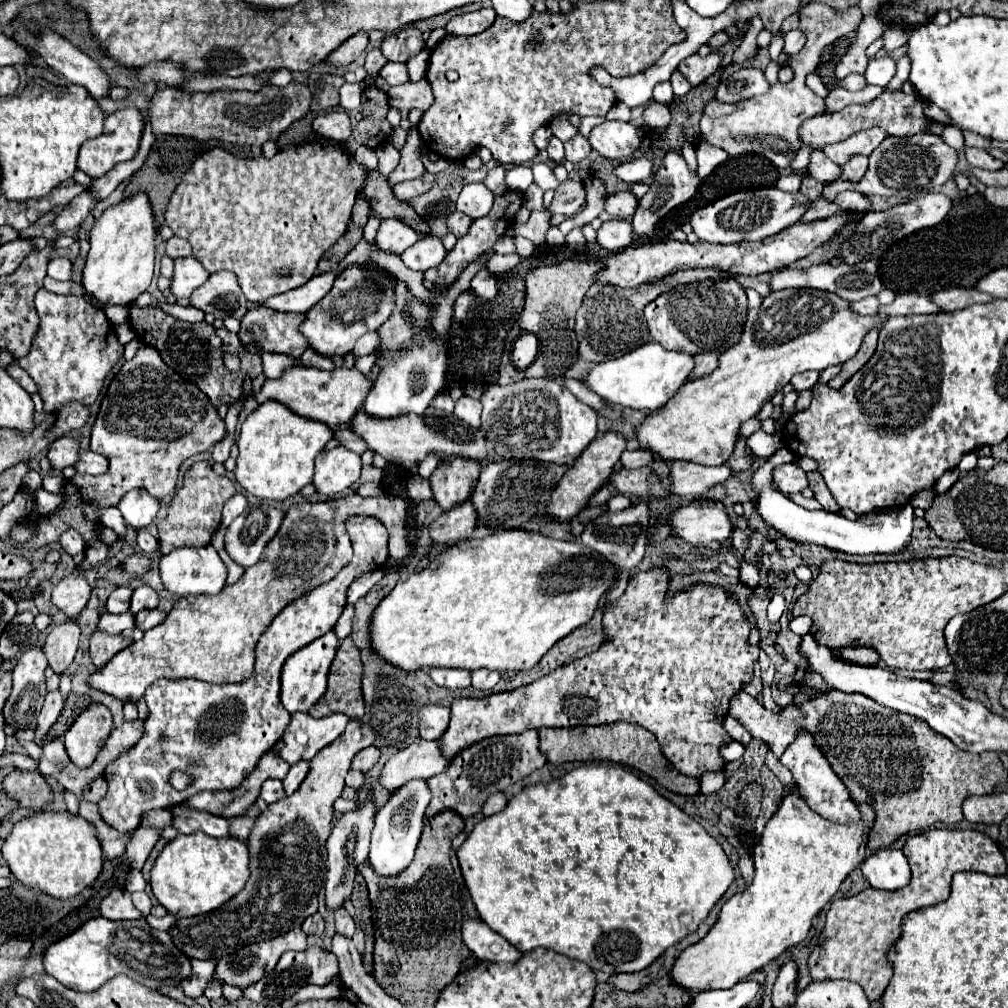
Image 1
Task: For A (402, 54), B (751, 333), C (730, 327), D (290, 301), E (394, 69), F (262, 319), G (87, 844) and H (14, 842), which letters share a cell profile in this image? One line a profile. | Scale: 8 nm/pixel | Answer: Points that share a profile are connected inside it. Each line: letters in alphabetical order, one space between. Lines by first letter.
A
B
C
D
E
F
G H

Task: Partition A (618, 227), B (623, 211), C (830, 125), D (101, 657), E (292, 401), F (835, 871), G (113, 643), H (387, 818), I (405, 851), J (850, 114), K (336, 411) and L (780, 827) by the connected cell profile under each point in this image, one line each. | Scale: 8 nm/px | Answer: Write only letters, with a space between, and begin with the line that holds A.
A
B
C J
D G
E K
F L
H I

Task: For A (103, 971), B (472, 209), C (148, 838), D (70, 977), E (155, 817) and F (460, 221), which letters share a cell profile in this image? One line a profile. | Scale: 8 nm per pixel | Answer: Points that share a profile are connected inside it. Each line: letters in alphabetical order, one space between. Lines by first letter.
A D
B
C
E
F

